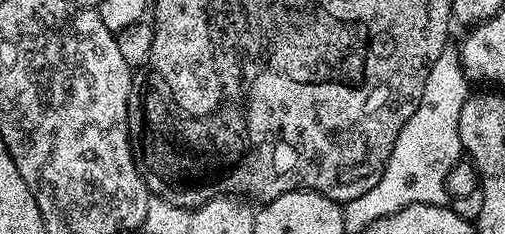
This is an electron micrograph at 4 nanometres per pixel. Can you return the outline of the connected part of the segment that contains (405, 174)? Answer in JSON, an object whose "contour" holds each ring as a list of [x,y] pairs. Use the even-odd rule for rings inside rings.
{"contour":[[[449,47],[442,51],[442,55],[438,55],[438,59],[434,63],[434,67],[430,67],[430,75],[426,79],[426,91],[422,91],[422,99],[418,103],[418,107],[414,111],[414,115],[410,115],[410,119],[406,119],[406,123],[402,127],[402,131],[398,135],[398,139],[394,143],[394,151],[390,155],[388,160],[388,166],[384,168],[384,174],[382,179],[378,183],[374,183],[374,187],[370,187],[370,191],[366,191],[366,195],[358,195],[358,199],[354,199],[350,204],[360,209],[372,209],[373,211],[382,211],[383,213],[397,213],[405,209],[407,205],[448,205],[450,201],[450,192],[444,184],[448,181],[448,176],[452,173],[452,168],[456,165],[456,160],[462,157],[462,150],[460,148],[460,136],[458,135],[458,119],[462,115],[462,107],[464,106],[464,100],[470,95],[469,78],[464,75],[464,68],[460,65],[460,55],[455,48]]]}

